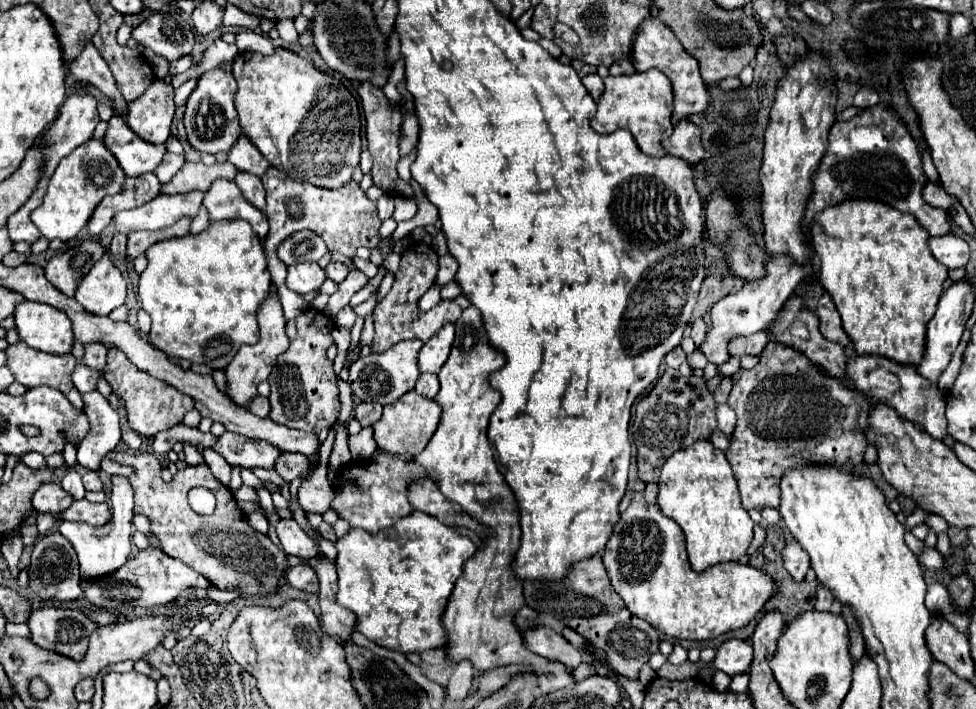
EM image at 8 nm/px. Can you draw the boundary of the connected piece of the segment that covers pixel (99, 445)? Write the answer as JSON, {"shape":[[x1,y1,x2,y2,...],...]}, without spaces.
{"shape":[[99,392,83,394,83,402,91,420,91,432,77,446,77,460,83,468,99,472,101,460,115,452,115,446,121,440,119,416]]}

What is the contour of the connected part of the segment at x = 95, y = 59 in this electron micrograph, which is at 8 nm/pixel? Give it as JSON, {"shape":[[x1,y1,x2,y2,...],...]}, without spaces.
{"shape":[[93,44,83,48,81,56,71,66,71,76,79,82,89,82,95,88,99,88,113,102,115,114,123,116,123,118,127,116,127,112,129,112,127,110,127,100,119,92,117,82,115,82,111,70,107,68,107,62,101,58,101,54,97,52,97,48]]}

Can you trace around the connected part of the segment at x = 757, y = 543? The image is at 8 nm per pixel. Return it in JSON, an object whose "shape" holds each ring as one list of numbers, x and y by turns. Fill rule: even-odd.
{"shape":[[756,524,754,527,753,540,747,550,748,555,752,555,758,548,760,548,763,545,763,542,765,541,765,536,765,529,761,527,759,524]]}

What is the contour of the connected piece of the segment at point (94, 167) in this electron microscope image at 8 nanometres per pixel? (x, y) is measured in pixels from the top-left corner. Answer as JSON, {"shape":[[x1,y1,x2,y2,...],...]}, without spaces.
{"shape":[[89,140,87,144,83,144,83,148,77,148,75,152,71,152,71,156,65,156,59,162,49,182,43,204,31,212,31,220,45,238,49,240,57,238,57,240,69,242,77,238,79,232,87,226,97,204,105,196,119,192,119,188,123,186,123,180,125,180,125,174,119,168,115,156,111,156,111,152,103,148,103,140]]}

